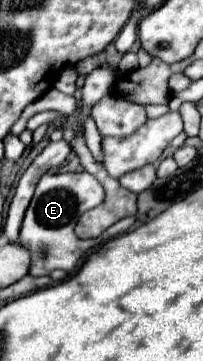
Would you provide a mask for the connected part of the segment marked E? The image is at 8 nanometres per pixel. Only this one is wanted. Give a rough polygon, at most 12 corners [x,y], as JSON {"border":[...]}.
{"border":[[45,173],[25,213],[29,275],[73,273],[87,251],[129,231],[121,219],[77,239],[105,197],[93,175]]}

